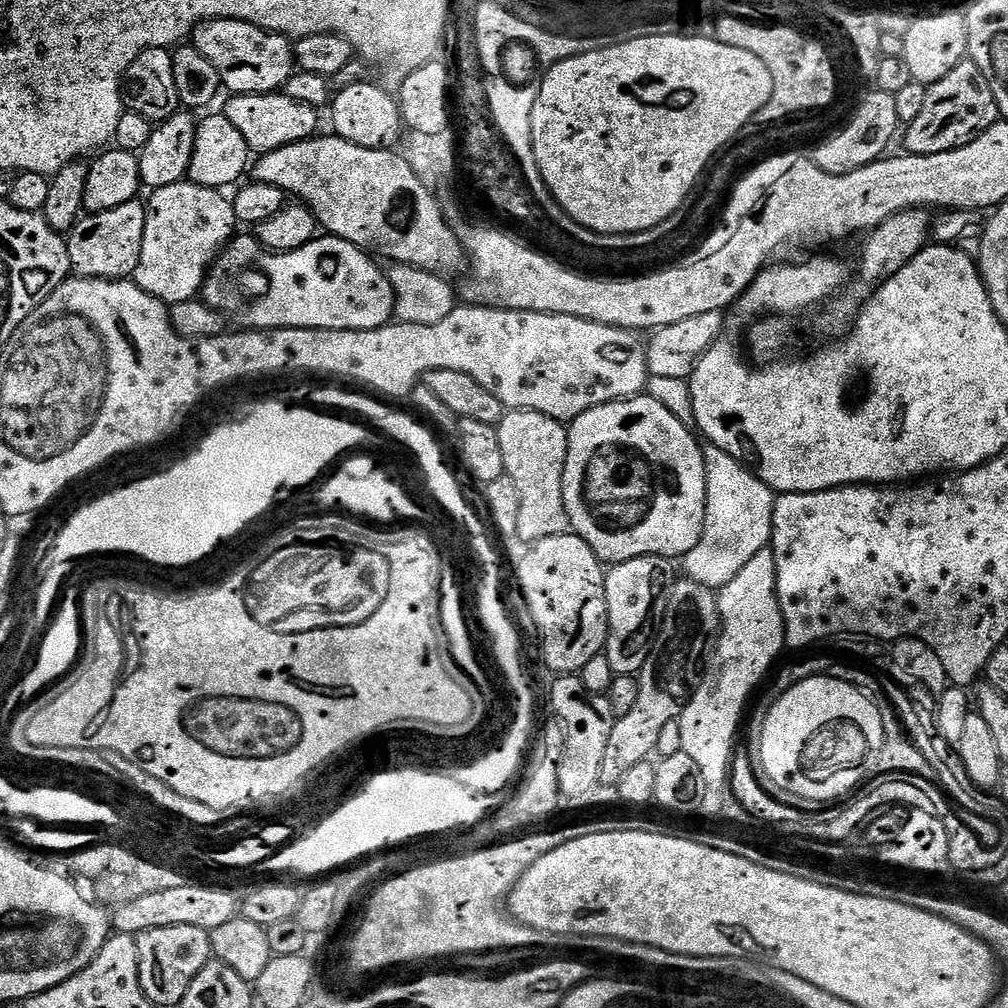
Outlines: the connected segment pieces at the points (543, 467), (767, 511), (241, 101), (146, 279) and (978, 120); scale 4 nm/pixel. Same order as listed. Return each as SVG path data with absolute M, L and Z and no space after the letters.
M508 410L501 418L496 433L502 446L504 471L514 480L518 488L518 498L521 500L517 537L535 542L542 538L565 535L569 527L562 498L562 474L568 449L567 427L546 414Z
M746 464L732 467L736 468L709 466L706 470L706 522L702 538L682 558L683 575L713 590L724 588L758 550L769 547L772 538L776 496Z
M269 92L266 96L246 97L232 94L227 97L222 108L222 115L230 120L231 125L246 138L249 153L263 154L290 146L291 143L302 142L317 135L320 120L317 109L306 106L302 102L294 102L291 94Z
M181 182L155 189L147 197L146 234L134 273L134 283L146 294L169 306L201 295L208 269L238 228L232 201L224 195L215 188Z
M970 58L954 66L954 70L950 70L950 74L946 74L946 78L942 78L937 84L927 85L927 91L926 102L923 103L918 118L907 125L903 133L905 153L929 156L961 148L990 130L990 126L994 126L1001 119L994 90L990 90L982 70L978 70L978 66Z

